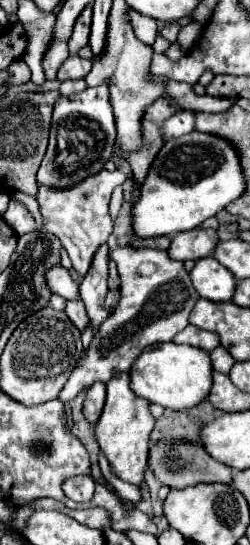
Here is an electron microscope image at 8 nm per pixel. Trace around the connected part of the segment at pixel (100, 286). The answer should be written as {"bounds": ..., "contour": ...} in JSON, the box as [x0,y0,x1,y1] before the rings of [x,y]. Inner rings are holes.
{"bounds":[80,245,108,335],"contour":[[[102,245],[94,255],[90,271],[80,283],[80,297],[86,305],[94,335],[98,327],[104,323],[104,319],[108,319],[108,309],[104,307],[104,297],[108,293],[106,279],[108,279],[108,245]]]}

